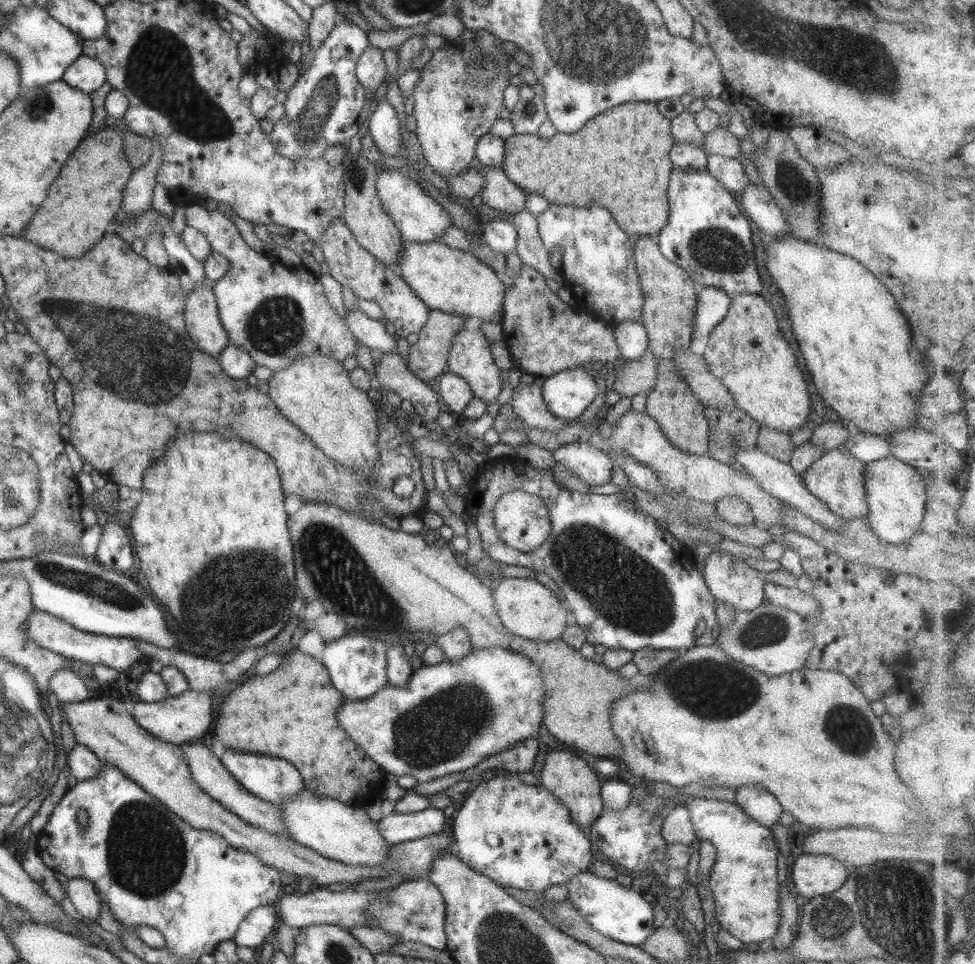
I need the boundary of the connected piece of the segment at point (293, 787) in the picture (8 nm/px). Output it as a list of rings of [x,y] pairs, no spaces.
[[[225,749],[220,762],[225,771],[228,771],[246,792],[268,803],[279,804],[304,789],[299,772],[281,758],[269,758],[257,754],[253,756],[253,754],[237,752],[235,749]]]

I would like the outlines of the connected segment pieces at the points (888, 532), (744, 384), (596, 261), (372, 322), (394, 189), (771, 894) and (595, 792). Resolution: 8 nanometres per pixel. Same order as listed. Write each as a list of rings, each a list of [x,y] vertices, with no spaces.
[[[893,456],[865,462],[863,471],[865,502],[868,508],[865,517],[871,532],[887,544],[901,544],[920,532],[925,502],[934,489],[923,473]]]
[[[742,293],[731,297],[727,315],[707,334],[707,337],[707,345],[702,352],[702,358],[706,369],[733,396],[732,406],[741,409],[760,426],[767,426],[775,432],[791,433],[792,430],[799,429],[808,422],[807,416],[811,410],[811,402],[805,380],[797,367],[793,351],[787,341],[781,337],[773,310],[767,306],[762,296]]]
[[[548,204],[548,208],[536,216],[536,230],[547,252],[558,251],[561,258],[561,279],[565,283],[565,295],[576,306],[583,306],[594,318],[608,325],[623,321],[640,322],[642,318],[641,284],[635,270],[633,238],[622,232],[605,208],[574,208]]]
[[[353,309],[348,312],[346,324],[353,337],[370,350],[375,349],[381,353],[396,352],[395,340],[385,331],[379,320],[367,317],[359,309]]]
[[[395,168],[389,171],[381,170],[377,174],[374,180],[374,190],[381,209],[385,210],[385,214],[395,226],[402,242],[427,243],[438,241],[443,229],[453,226],[448,212],[429,196],[425,196],[417,183],[407,179],[401,171]]]
[[[693,796],[687,805],[680,807],[686,815],[686,820],[694,830],[694,838],[711,842],[716,850],[716,858],[709,868],[708,887],[714,900],[714,918],[721,929],[736,940],[745,942],[761,942],[773,938],[779,927],[779,884],[775,871],[775,846],[772,832],[751,820],[735,803],[720,801],[714,798]]]
[[[551,752],[545,758],[540,771],[541,783],[539,786],[553,794],[561,804],[567,807],[571,820],[587,836],[589,826],[601,814],[600,786],[602,777],[599,773],[595,773],[585,760],[569,752]]]

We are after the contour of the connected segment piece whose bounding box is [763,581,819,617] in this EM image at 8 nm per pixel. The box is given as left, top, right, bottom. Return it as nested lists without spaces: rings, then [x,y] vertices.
[[[769,581],[763,584],[764,598],[775,606],[787,608],[796,612],[799,616],[813,616],[819,612],[819,605],[813,599],[813,595],[809,595],[795,588],[785,588]]]

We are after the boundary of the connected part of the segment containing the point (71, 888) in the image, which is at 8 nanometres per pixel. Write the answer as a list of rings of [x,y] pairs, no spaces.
[[[71,878],[68,879],[65,889],[67,898],[75,907],[77,914],[89,923],[96,923],[102,906],[93,883],[85,878]]]

